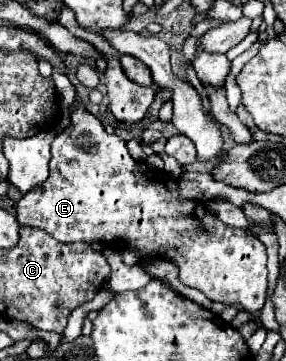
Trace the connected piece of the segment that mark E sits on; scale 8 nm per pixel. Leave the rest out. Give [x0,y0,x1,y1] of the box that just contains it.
[17,96,267,312]

